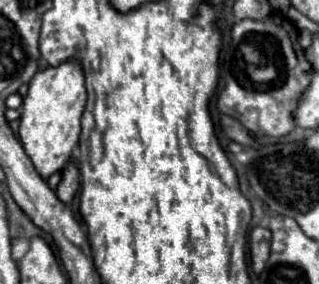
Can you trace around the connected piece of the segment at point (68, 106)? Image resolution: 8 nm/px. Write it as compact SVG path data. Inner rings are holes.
M71 60L71 64L61 64L59 68L45 68L29 82L29 94L25 96L19 124L19 138L23 150L43 180L49 180L49 176L63 168L71 158L71 152L77 146L81 134L81 114L85 100L87 92L83 70L79 64L75 64L75 60Z

